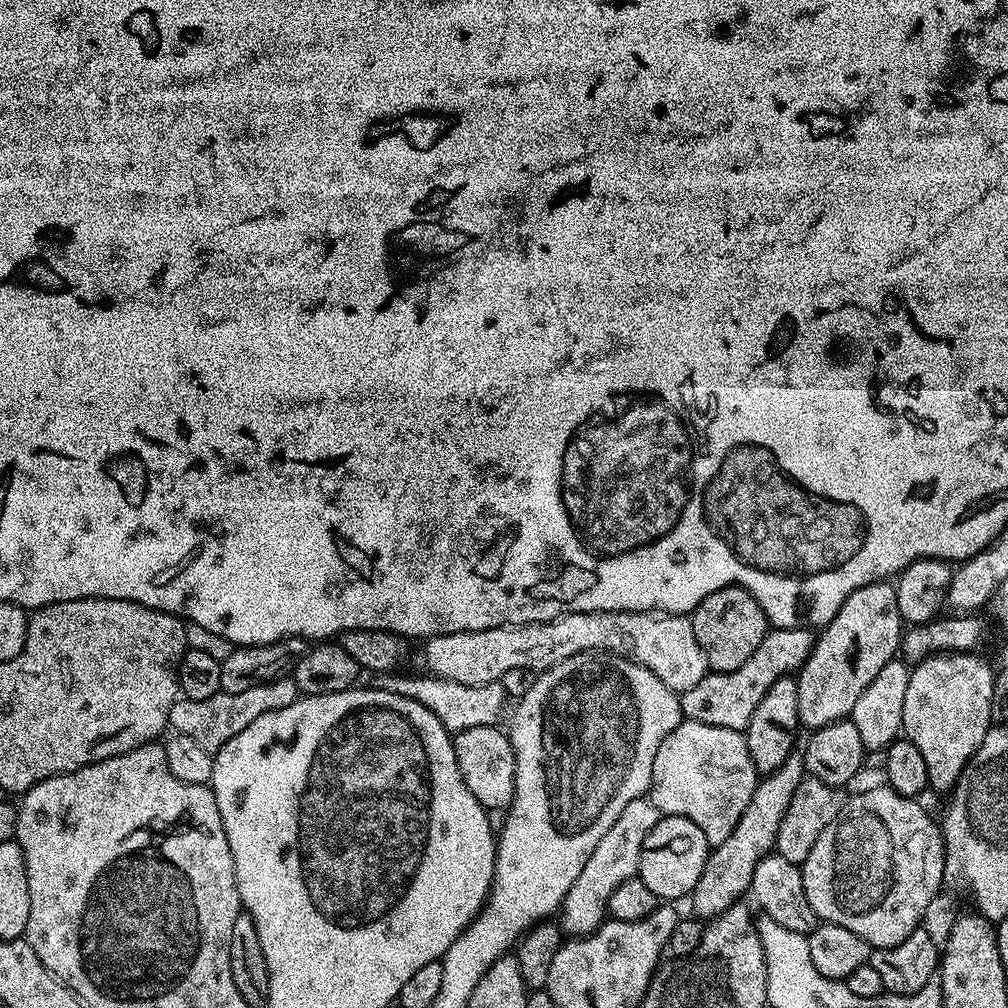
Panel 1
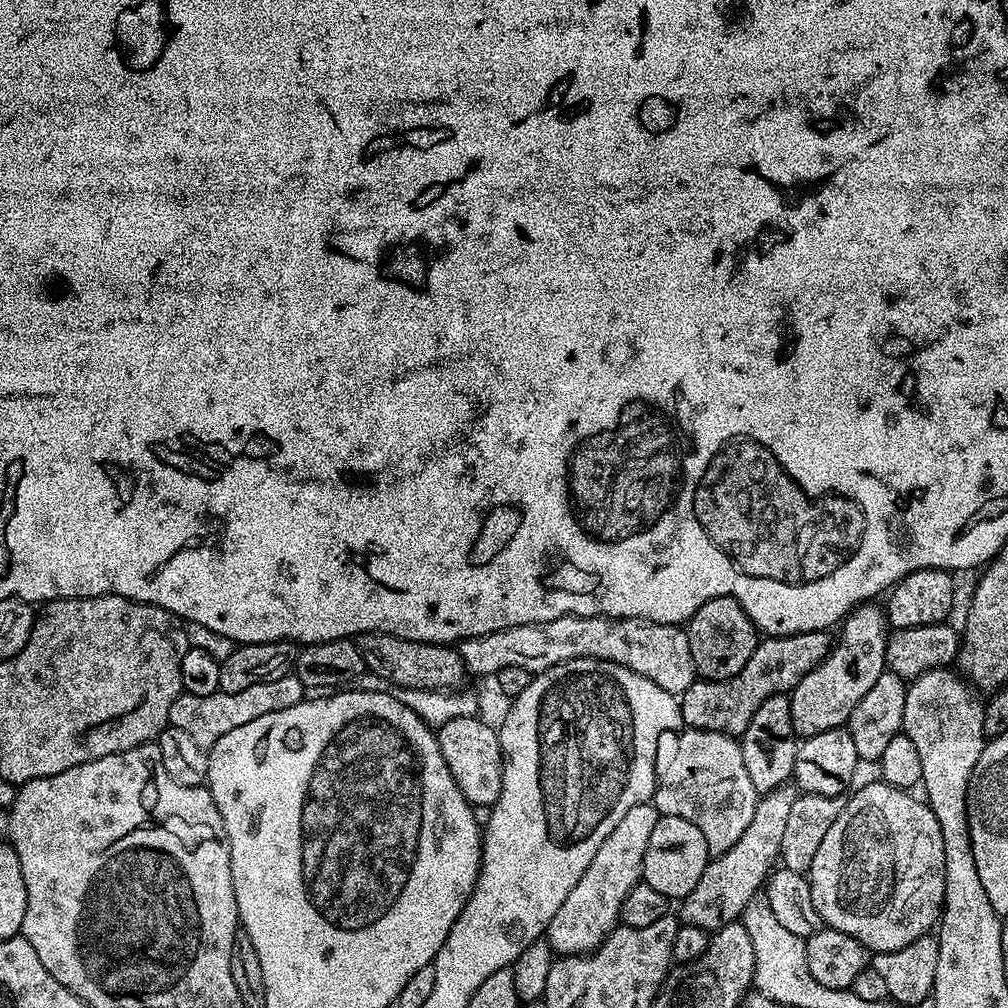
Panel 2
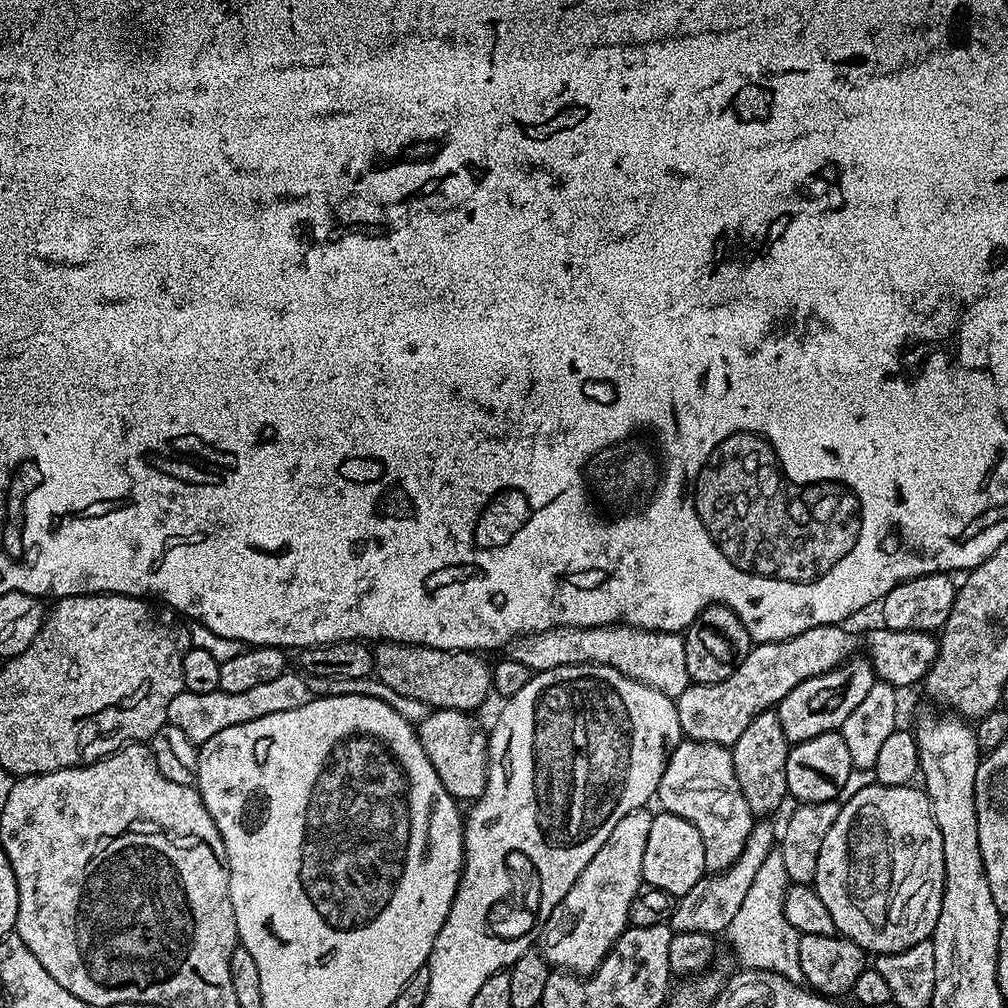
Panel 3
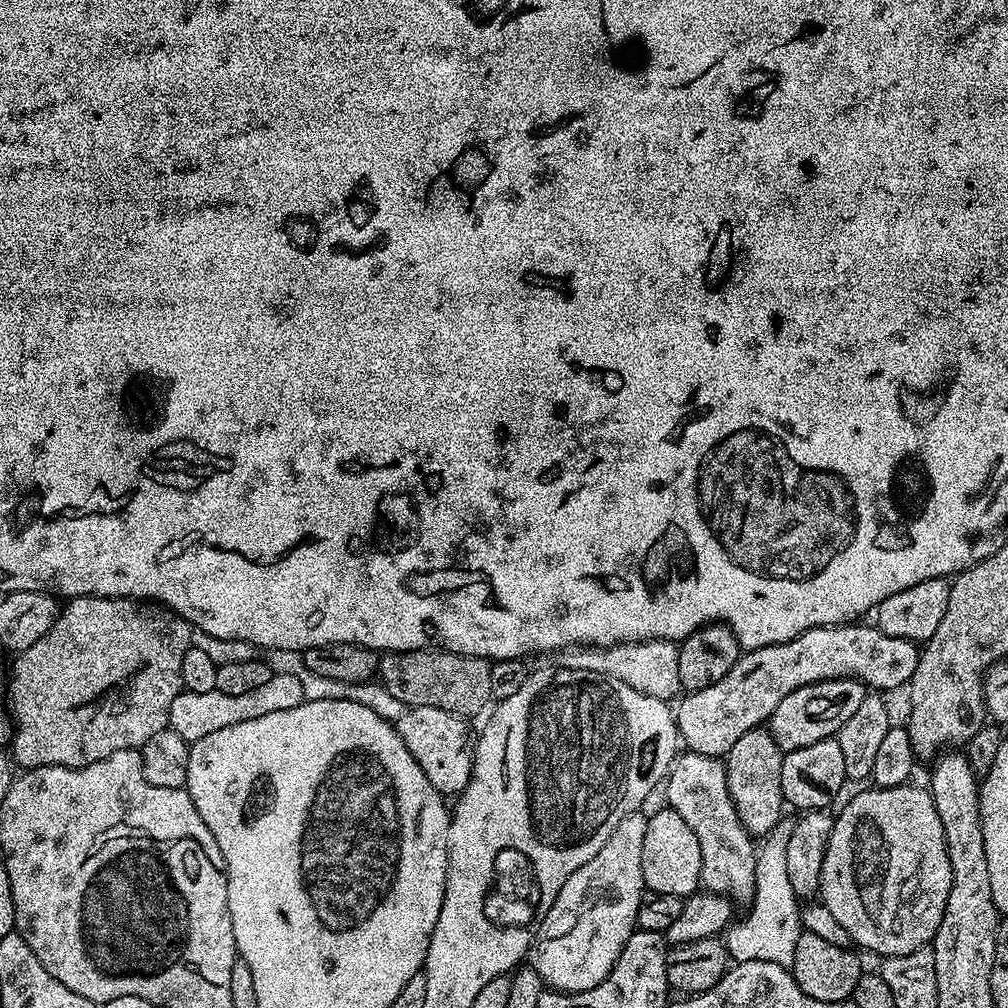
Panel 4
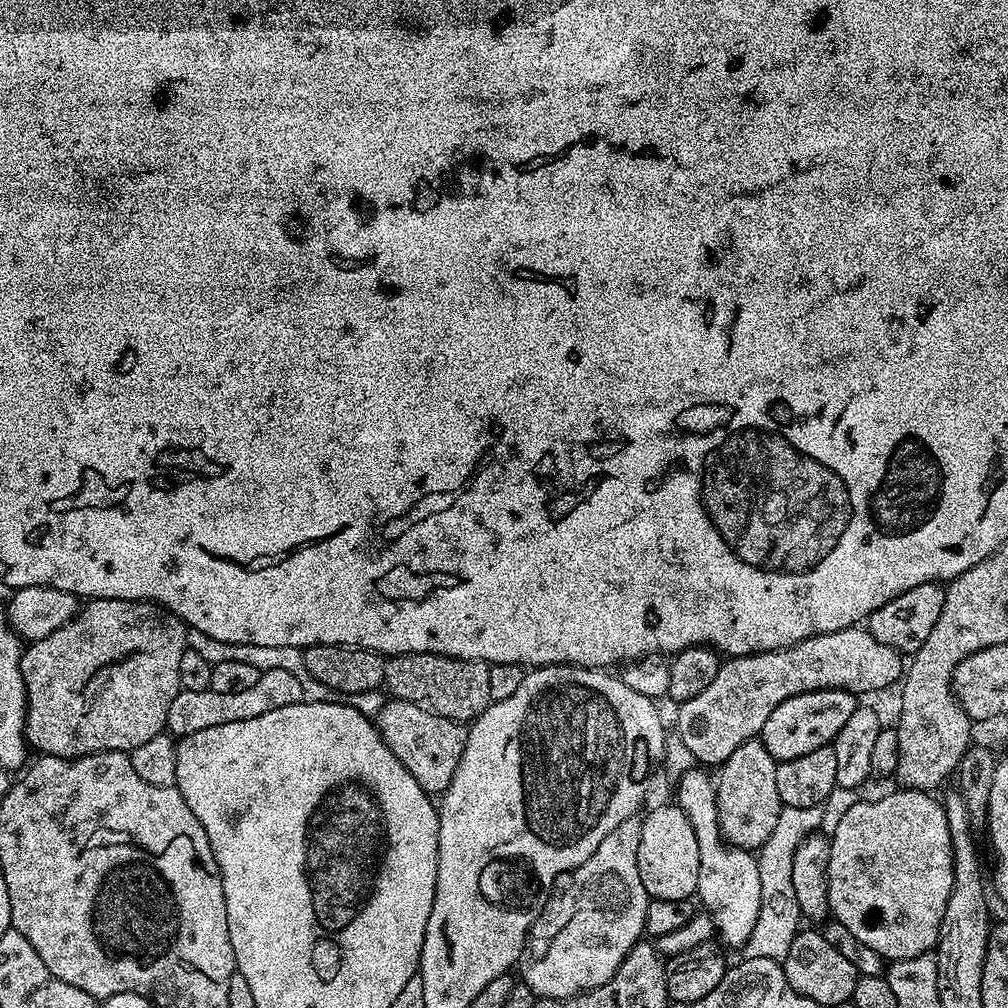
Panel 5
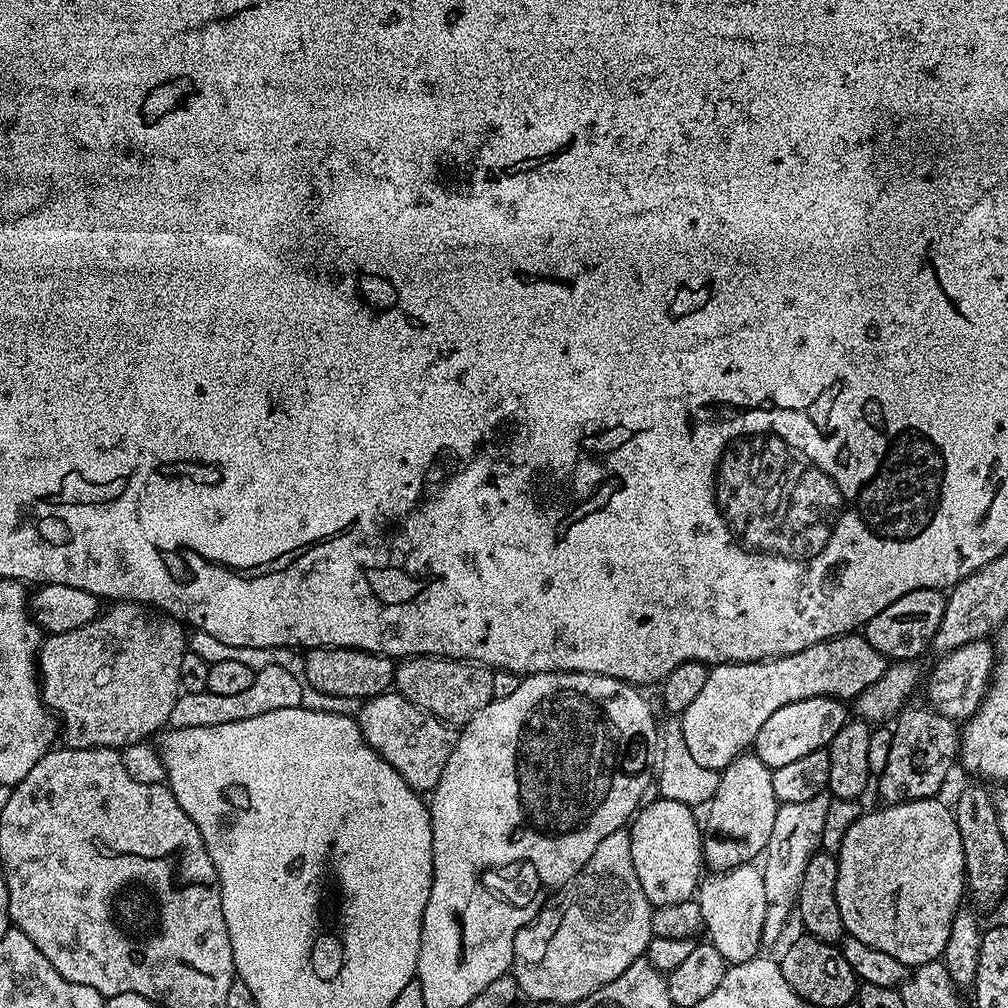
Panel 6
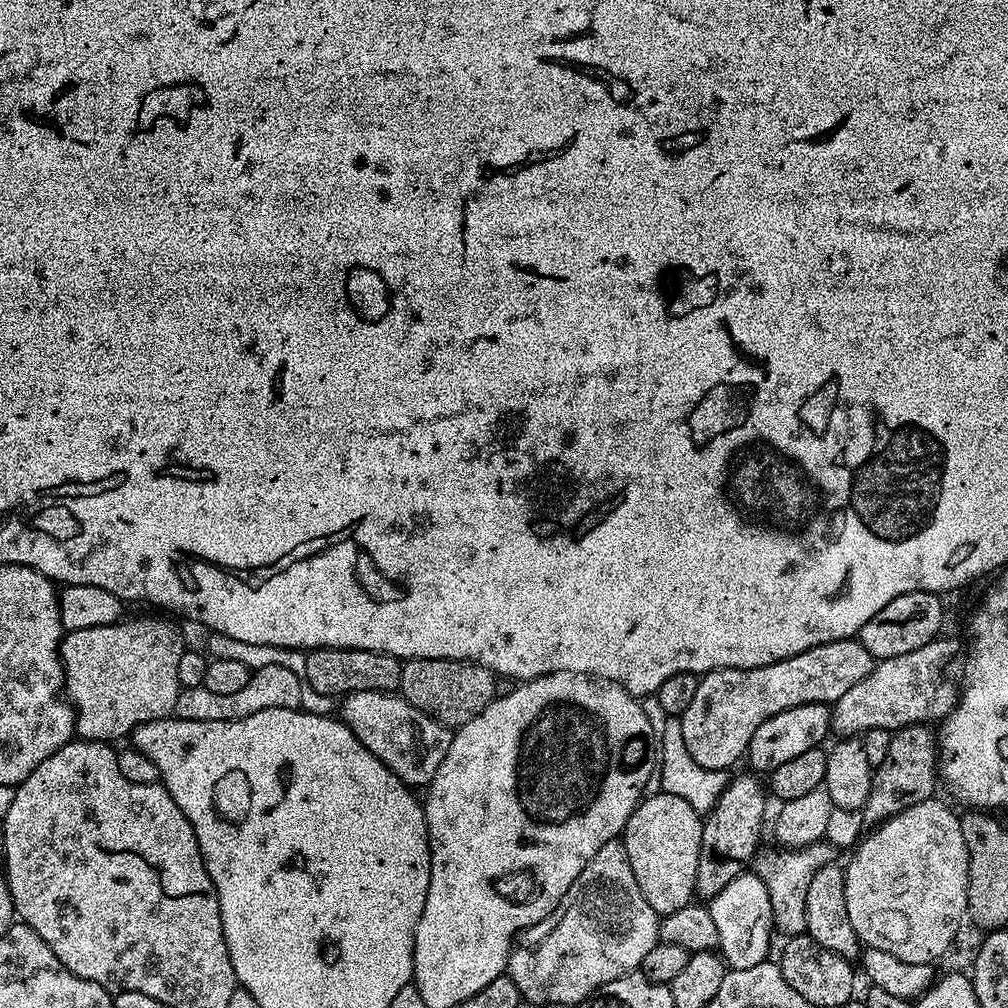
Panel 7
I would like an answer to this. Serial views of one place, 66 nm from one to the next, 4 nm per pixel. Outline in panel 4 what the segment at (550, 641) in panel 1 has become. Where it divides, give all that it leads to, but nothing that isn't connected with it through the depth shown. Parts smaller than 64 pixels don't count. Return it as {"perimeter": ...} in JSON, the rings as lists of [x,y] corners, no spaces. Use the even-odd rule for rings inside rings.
{"perimeter":[[[643,640],[629,644],[615,644],[609,648],[575,644],[569,648],[559,649],[554,659],[557,660],[555,663],[559,667],[566,670],[590,670],[598,674],[606,674],[610,678],[618,678],[618,682],[626,682],[626,686],[638,690],[638,694],[646,694],[650,698],[672,702],[682,692],[678,682],[679,653],[680,649],[673,641]]]}

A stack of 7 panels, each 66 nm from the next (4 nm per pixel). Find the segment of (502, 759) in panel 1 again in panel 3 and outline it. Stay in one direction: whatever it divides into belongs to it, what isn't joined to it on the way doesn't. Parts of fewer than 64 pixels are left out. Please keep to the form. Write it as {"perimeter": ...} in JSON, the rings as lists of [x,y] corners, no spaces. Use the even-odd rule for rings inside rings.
{"perimeter":[[[437,708],[419,721],[418,735],[430,758],[430,766],[438,770],[442,786],[458,802],[475,802],[484,793],[488,777],[488,732],[476,721],[475,715],[458,710]]]}

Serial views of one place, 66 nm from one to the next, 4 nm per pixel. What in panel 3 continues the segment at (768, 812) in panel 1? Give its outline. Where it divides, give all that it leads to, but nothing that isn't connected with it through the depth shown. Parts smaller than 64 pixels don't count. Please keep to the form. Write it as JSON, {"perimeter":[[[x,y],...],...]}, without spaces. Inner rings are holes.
{"perimeter":[[[768,818],[757,819],[752,825],[743,854],[724,872],[705,874],[701,880],[694,882],[694,886],[690,886],[685,896],[676,900],[676,909],[672,912],[670,921],[673,933],[705,932],[711,936],[727,933],[730,921],[734,919],[734,914],[742,907],[742,901],[746,898],[746,890],[754,886],[754,877],[758,875],[762,862],[777,847],[778,828],[772,822]]]}

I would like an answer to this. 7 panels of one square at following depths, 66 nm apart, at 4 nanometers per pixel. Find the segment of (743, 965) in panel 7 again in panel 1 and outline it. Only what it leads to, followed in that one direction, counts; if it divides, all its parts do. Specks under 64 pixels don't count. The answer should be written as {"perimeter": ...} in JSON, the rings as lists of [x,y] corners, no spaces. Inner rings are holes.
{"perimeter":[[[681,719],[679,726],[662,738],[662,746],[658,746],[658,754],[654,754],[650,799],[655,808],[674,810],[675,815],[690,818],[690,822],[694,822],[694,826],[706,834],[708,845],[715,846],[726,842],[726,838],[734,834],[734,826],[738,826],[742,810],[750,806],[750,794],[754,794],[757,783],[758,773],[750,758],[750,746],[746,746],[743,732]]]}

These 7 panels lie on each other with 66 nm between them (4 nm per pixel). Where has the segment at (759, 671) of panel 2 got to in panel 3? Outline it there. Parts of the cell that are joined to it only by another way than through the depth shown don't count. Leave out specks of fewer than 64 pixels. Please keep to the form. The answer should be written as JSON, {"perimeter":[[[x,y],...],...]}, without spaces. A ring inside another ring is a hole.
{"perimeter":[[[823,624],[817,628],[806,630],[789,640],[756,644],[747,658],[740,663],[738,670],[734,670],[734,674],[730,674],[730,678],[717,684],[689,683],[687,690],[682,695],[675,697],[681,733],[687,739],[698,742],[710,742],[725,746],[736,744],[738,738],[742,738],[742,730],[746,730],[746,726],[750,726],[750,722],[754,722],[754,718],[758,718],[758,714],[779,706],[782,698],[786,698],[786,694],[790,694],[790,690],[794,690],[794,686],[806,682],[818,674],[826,674],[830,670],[834,670],[855,653],[852,651],[856,648],[856,640],[846,629],[847,627],[835,624]]]}

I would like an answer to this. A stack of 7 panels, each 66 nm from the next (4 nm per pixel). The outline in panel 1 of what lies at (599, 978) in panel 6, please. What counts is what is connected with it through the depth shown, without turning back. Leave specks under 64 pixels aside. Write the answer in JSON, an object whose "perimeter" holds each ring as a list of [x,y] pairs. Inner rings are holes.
{"perimeter":[[[641,798],[629,802],[622,809],[622,814],[618,814],[618,822],[614,822],[614,826],[602,834],[602,842],[598,842],[598,846],[594,846],[594,854],[586,858],[582,874],[578,874],[574,886],[570,886],[558,912],[558,923],[569,937],[588,936],[604,923],[608,916],[610,894],[614,894],[622,882],[633,879],[639,873],[642,842],[646,842],[646,834],[654,830],[661,815],[661,809],[655,808],[651,799]]]}

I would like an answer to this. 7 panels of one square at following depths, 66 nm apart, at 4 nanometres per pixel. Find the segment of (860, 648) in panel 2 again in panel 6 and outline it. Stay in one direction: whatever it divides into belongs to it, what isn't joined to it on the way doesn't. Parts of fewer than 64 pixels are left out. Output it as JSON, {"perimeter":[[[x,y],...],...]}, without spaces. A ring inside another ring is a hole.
{"perimeter":[[[832,696],[806,698],[802,702],[790,702],[790,706],[782,706],[782,710],[770,714],[762,730],[758,730],[754,755],[762,758],[768,768],[774,769],[795,762],[806,754],[814,754],[814,750],[819,748],[827,749],[834,736],[850,720],[850,712],[848,714],[844,708],[847,707]]]}

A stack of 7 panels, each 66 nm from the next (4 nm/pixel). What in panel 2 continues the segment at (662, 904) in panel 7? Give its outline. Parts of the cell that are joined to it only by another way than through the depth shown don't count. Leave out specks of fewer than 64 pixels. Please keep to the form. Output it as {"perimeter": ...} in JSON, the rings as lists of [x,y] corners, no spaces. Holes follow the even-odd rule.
{"perimeter":[[[671,814],[661,815],[646,846],[643,883],[654,886],[654,890],[663,896],[683,898],[698,886],[698,878],[702,878],[702,870],[706,870],[709,859],[706,838],[702,838],[702,830],[698,830],[694,822],[686,822],[686,818]]]}

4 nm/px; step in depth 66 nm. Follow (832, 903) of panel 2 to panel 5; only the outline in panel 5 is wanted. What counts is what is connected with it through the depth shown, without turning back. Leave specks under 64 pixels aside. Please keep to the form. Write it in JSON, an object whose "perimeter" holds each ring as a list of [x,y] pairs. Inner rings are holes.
{"perimeter":[[[904,788],[877,800],[862,798],[850,807],[843,827],[835,830],[830,844],[828,870],[829,906],[835,923],[846,926],[858,942],[878,950],[885,961],[929,954],[940,941],[942,918],[954,886],[954,858],[946,810],[932,792]]]}

